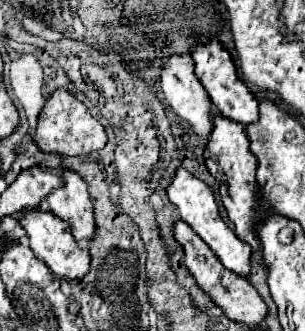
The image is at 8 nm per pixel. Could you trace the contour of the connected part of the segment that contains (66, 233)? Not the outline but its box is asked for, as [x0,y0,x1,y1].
[20,210,90,280]

